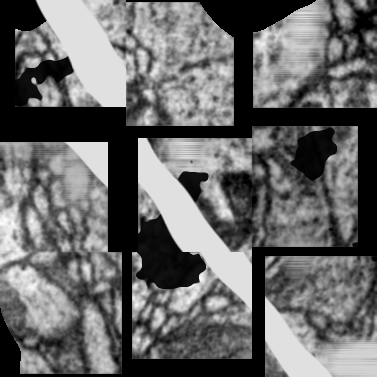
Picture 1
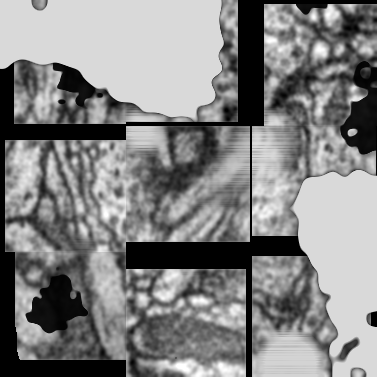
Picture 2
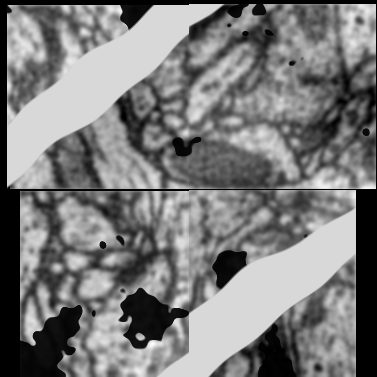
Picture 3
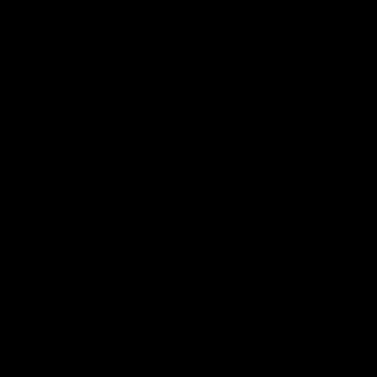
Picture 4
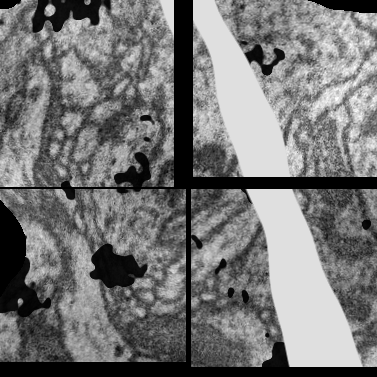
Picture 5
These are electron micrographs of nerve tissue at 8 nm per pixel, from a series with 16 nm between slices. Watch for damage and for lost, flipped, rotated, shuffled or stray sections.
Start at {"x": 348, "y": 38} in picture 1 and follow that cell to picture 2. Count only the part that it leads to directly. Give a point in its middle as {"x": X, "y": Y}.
{"x": 339, "y": 44}

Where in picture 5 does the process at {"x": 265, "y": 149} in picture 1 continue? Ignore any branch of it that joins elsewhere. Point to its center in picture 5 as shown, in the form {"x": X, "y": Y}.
{"x": 337, "y": 247}

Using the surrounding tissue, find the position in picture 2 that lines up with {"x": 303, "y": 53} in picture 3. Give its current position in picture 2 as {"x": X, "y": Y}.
{"x": 276, "y": 191}

